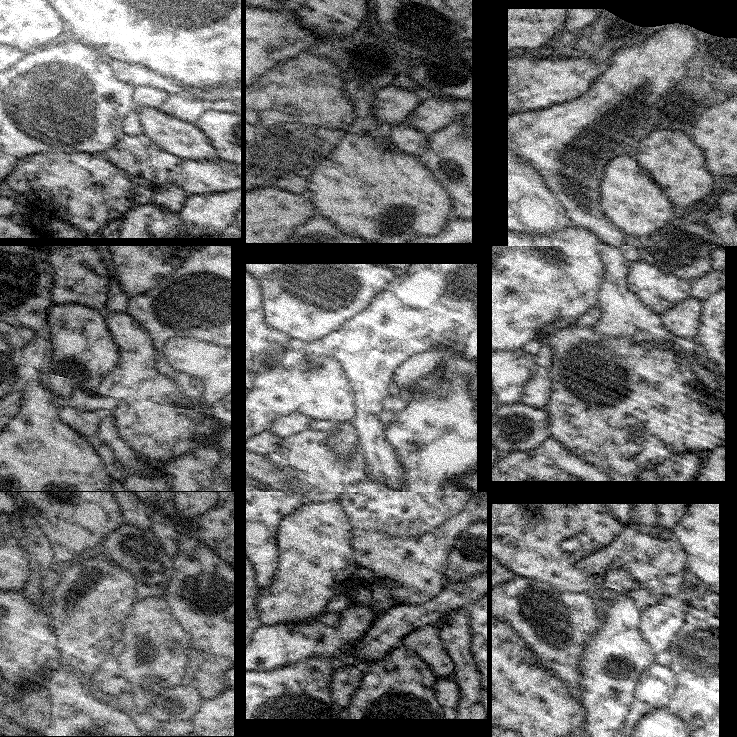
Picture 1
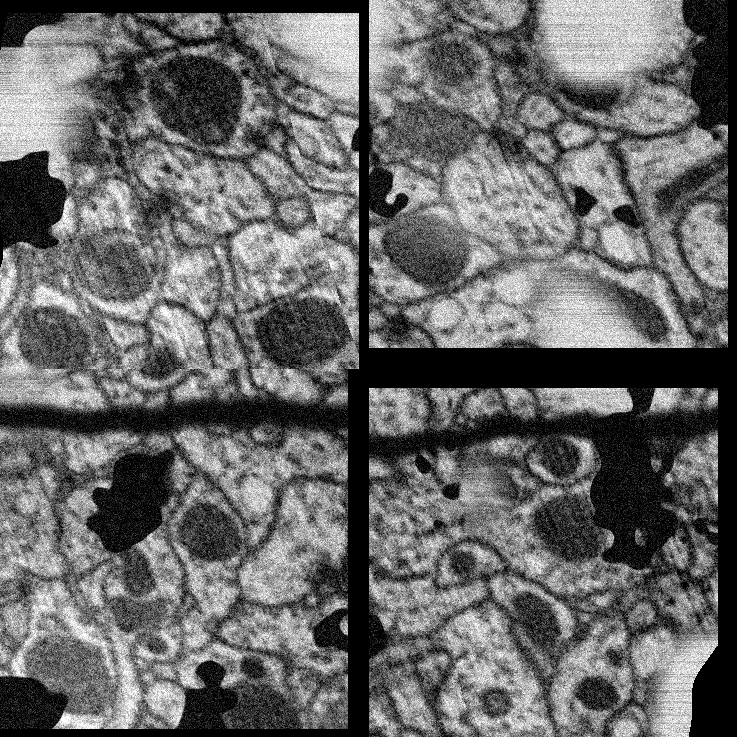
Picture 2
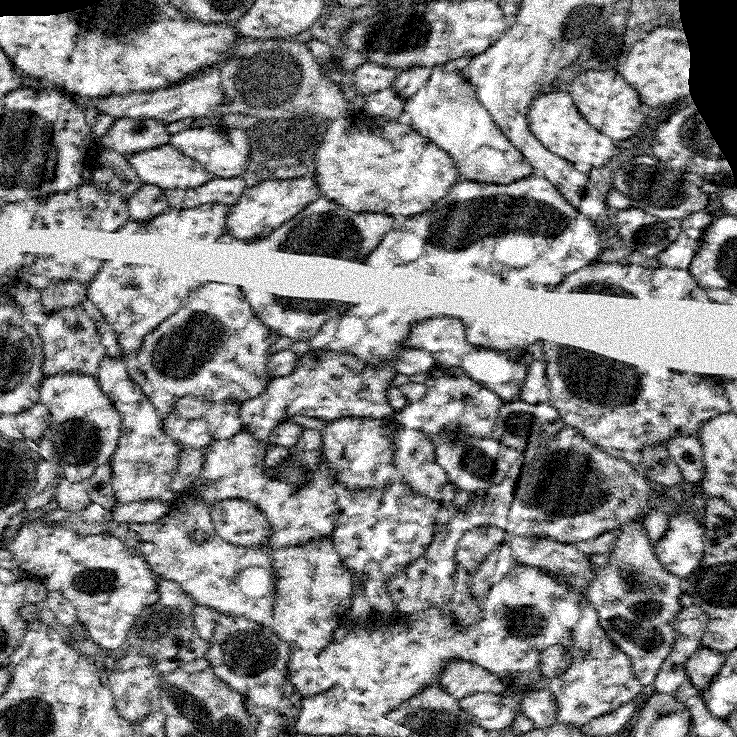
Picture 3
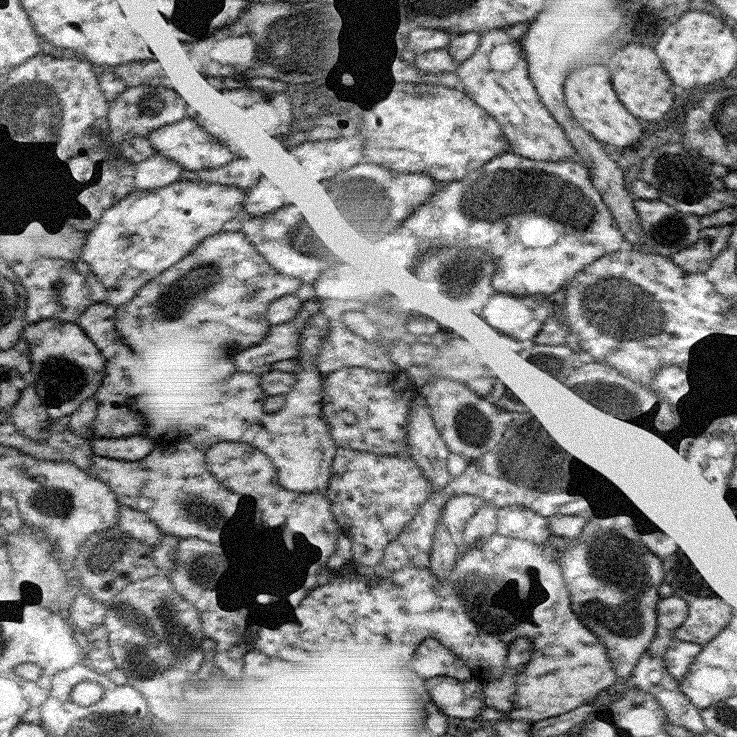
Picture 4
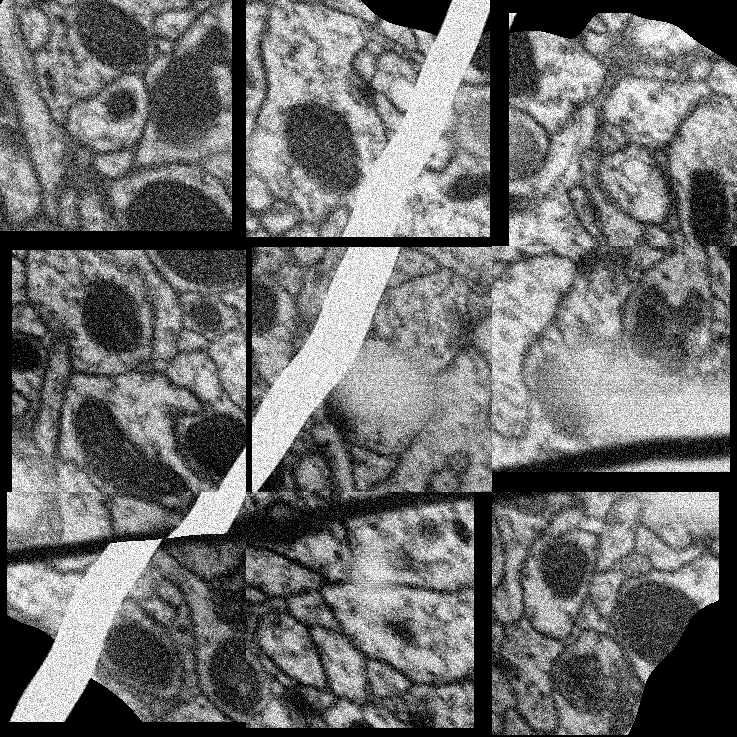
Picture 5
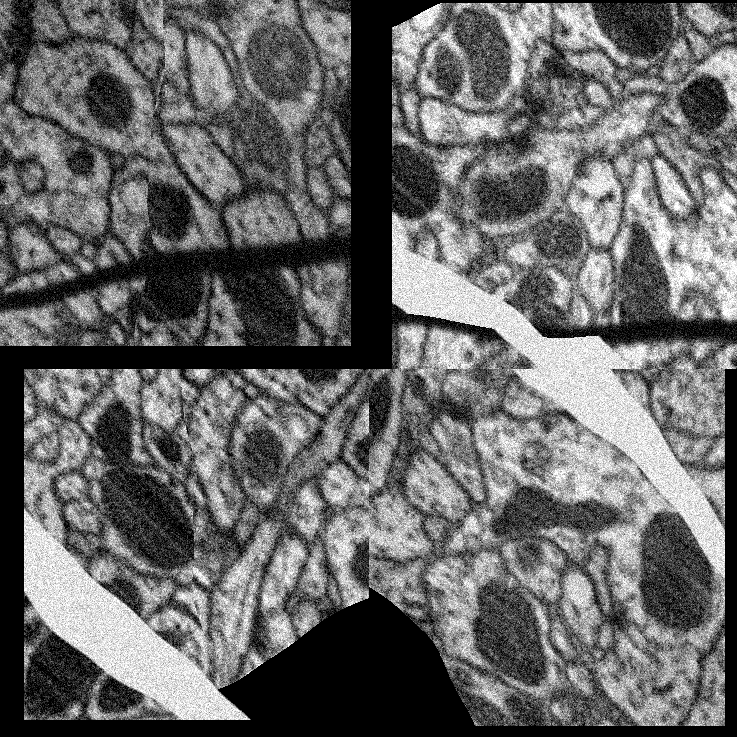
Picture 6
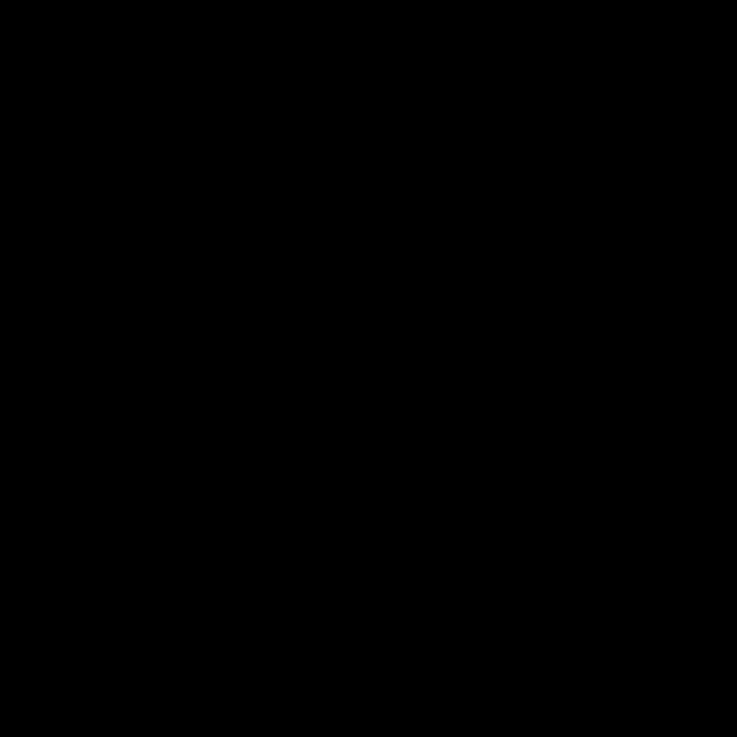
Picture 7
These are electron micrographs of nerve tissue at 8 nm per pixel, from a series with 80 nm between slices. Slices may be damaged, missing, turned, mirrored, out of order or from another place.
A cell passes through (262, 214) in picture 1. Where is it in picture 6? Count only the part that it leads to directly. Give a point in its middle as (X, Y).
(213, 174)

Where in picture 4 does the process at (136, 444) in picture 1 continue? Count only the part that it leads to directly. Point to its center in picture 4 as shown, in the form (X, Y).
(128, 380)

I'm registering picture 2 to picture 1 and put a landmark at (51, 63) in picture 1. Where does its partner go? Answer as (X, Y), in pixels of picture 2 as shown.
(201, 57)

